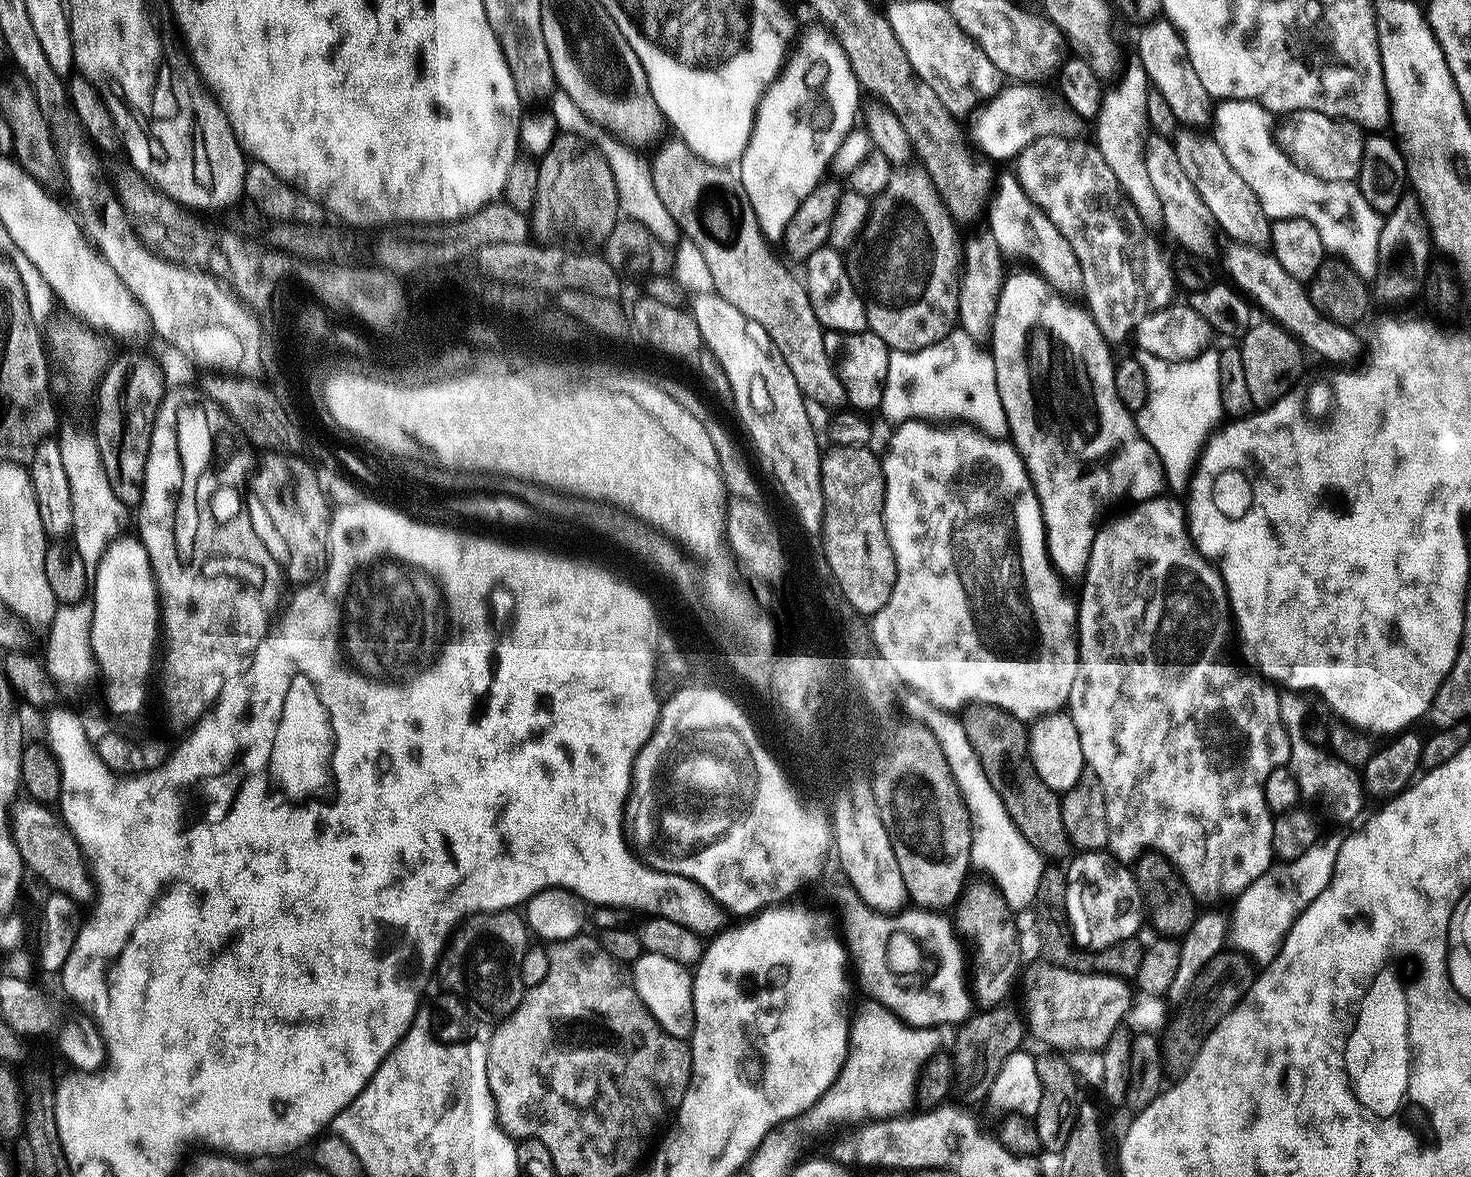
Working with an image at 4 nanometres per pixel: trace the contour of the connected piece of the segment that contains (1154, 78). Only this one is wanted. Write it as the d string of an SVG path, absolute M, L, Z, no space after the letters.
M1158 18L1147 23L1140 32L1136 46L1140 50L1139 67L1148 75L1149 85L1161 92L1174 112L1177 125L1188 130L1204 130L1214 120L1214 97L1202 86L1202 78L1194 70L1184 45L1184 38L1171 20Z

